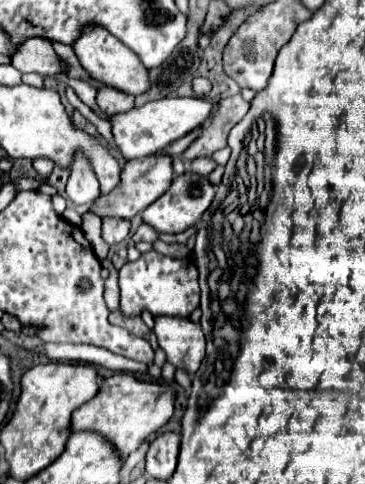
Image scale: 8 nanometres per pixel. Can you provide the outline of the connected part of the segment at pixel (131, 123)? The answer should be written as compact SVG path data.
M173 98L173 100L153 100L143 104L141 108L133 108L119 116L109 118L115 144L123 158L141 158L151 152L163 150L173 140L185 136L193 128L201 126L211 112L211 102L203 98Z

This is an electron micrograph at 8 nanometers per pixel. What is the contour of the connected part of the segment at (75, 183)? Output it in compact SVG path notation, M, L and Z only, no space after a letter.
M79 160L75 168L71 168L71 176L65 190L67 190L67 200L75 206L83 206L83 204L91 206L99 198L99 182L95 180L91 168L83 164L83 160Z

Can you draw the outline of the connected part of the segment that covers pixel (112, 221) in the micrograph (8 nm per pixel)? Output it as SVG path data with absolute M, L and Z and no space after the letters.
M103 218L103 226L101 226L101 238L111 246L111 244L119 244L127 234L129 234L129 226L131 222L125 218Z

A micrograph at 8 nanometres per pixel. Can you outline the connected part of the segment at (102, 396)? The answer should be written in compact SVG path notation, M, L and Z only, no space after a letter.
M113 374L101 384L99 392L89 402L71 414L71 430L99 432L115 446L119 458L127 458L145 442L145 438L155 434L171 418L173 398L175 390L171 386L159 386L131 374Z

